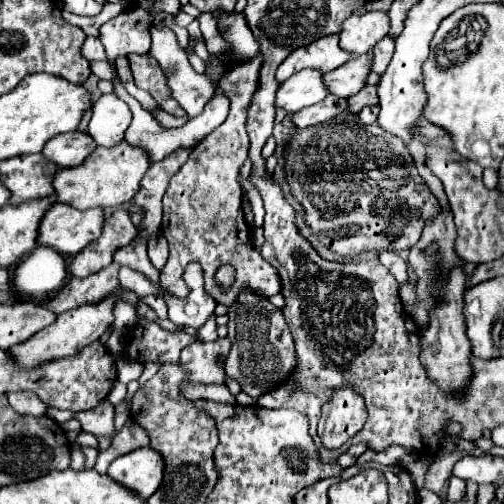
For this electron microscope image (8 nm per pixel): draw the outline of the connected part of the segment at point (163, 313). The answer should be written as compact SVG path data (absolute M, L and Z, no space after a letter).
M148 295L141 299L146 303L160 319L168 318L168 308L164 299L160 296Z

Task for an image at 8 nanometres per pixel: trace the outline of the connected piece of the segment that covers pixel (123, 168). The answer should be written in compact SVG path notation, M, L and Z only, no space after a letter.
M125 140L117 144L115 148L103 148L97 146L83 164L75 168L59 168L55 172L55 202L69 204L77 210L89 210L89 208L109 208L109 206L121 206L131 202L131 198L137 194L141 178L149 170L147 154Z

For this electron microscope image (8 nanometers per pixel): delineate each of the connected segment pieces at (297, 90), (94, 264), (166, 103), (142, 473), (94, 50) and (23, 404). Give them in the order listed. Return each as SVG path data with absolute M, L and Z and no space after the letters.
M303 70L279 84L275 94L275 106L285 112L297 112L311 104L317 104L327 96L327 90L321 82L323 74L315 70Z
M129 212L109 214L103 224L103 234L73 258L69 266L71 276L85 278L109 266L113 262L115 250L127 246L135 236L137 236L137 228L133 226Z
M129 54L127 58L129 58L129 68L133 72L133 78L135 78L135 86L147 90L165 112L173 116L185 116L185 110L169 94L169 88L165 84L165 74L159 68L159 62L151 58L151 54L143 54L143 56Z
M137 448L115 460L107 476L135 492L141 500L147 500L163 480L163 460L159 460L159 452L151 452L151 448Z
M87 37L82 46L81 53L89 62L94 61L95 59L113 62L113 60L109 60L107 57L104 47L98 37Z
M11 392L9 404L13 406L15 412L29 416L43 416L47 410L45 402L41 402L41 398L35 396L35 392Z

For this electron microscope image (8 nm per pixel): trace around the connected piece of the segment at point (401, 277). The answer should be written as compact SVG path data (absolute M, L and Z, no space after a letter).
M381 252L379 254L379 260L397 278L399 284L405 284L407 282L407 264L395 252Z

